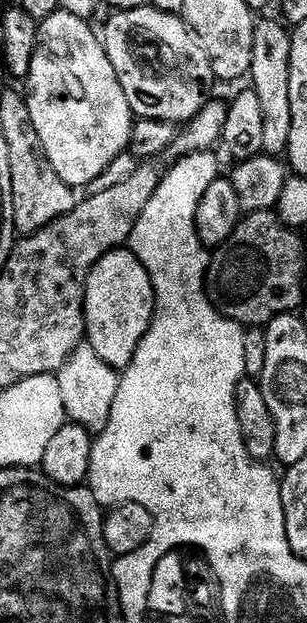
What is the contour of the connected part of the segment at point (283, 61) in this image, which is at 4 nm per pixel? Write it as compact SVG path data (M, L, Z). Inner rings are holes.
M260 19L255 25L253 30L253 62L249 73L249 84L255 89L257 99L261 102L263 152L269 156L282 157L287 150L289 126L291 125L291 115L289 114L291 32L278 19L276 20Z

